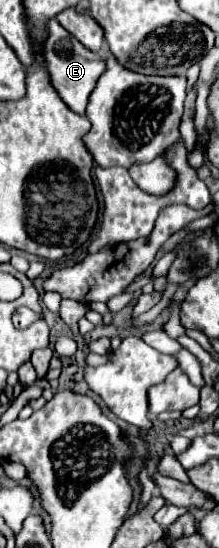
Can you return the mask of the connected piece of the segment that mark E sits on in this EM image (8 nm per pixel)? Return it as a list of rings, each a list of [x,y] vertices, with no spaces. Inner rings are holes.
[[[50,20],[50,36],[44,44],[42,56],[46,60],[46,66],[50,72],[50,82],[52,82],[54,90],[60,94],[60,98],[66,102],[66,106],[72,112],[84,114],[88,98],[90,98],[92,90],[96,88],[98,78],[106,72],[106,60],[100,54],[82,46],[78,40],[74,40],[74,36],[70,36],[70,32],[66,32],[56,20]]]

